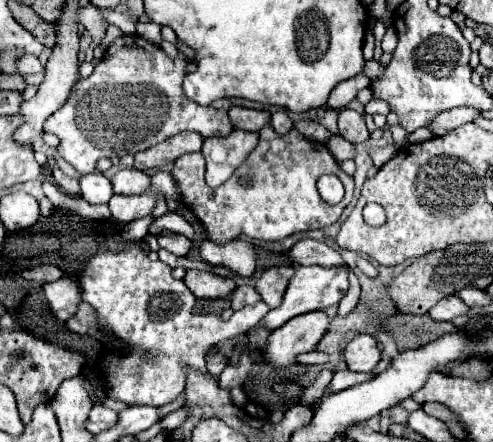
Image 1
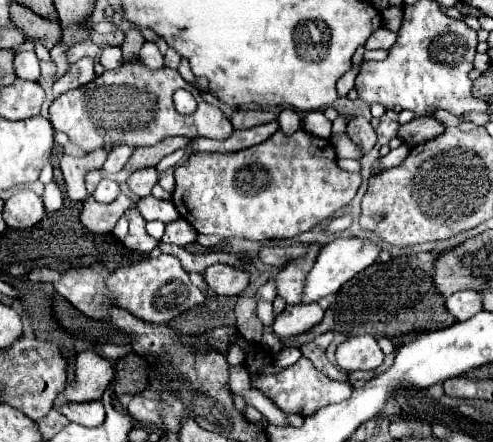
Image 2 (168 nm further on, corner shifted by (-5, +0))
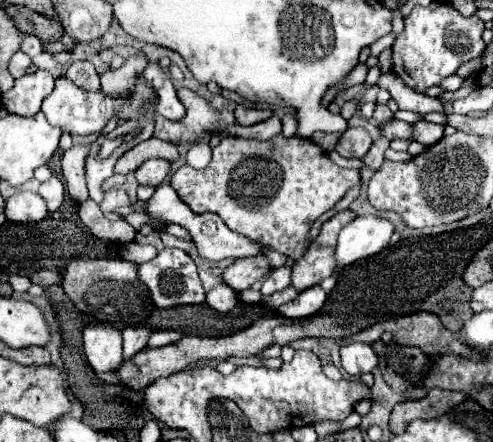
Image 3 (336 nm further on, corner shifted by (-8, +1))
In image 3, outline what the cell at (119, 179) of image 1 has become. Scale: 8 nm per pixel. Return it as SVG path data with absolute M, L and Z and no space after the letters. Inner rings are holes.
M150 159L144 165L140 165L134 175L136 175L140 185L154 185L154 187L158 187L164 181L164 177L168 175L168 169L170 169L168 161L164 161L164 159Z

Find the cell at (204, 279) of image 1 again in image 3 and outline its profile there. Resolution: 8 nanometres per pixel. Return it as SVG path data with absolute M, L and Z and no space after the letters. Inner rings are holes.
M264 255L248 257L248 259L236 259L232 265L228 265L222 273L222 279L228 287L232 287L236 293L252 287L260 277L270 273L268 259Z

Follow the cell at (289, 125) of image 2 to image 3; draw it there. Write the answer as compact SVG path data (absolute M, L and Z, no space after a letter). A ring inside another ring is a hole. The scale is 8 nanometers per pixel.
M292 113L284 115L284 117L282 117L282 135L284 135L284 137L294 137L294 135L296 135L296 129L298 129L296 117L294 117Z

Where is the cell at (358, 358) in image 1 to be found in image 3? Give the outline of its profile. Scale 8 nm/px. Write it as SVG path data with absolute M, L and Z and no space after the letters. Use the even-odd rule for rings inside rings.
M348 343L342 345L340 349L340 359L342 367L350 375L360 375L360 373L370 373L372 369L378 367L378 357L368 343Z

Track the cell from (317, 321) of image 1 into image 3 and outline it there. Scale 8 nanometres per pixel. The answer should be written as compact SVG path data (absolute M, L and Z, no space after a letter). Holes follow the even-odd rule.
M310 287L308 291L302 291L294 301L282 305L278 313L286 319L308 319L320 311L320 307L326 301L326 293L322 287Z

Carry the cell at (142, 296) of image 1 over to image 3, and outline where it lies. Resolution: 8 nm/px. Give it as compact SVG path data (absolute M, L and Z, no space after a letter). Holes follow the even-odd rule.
M162 249L152 261L138 265L138 279L148 287L152 303L158 309L188 303L204 303L204 289L196 273L196 265L182 249Z

